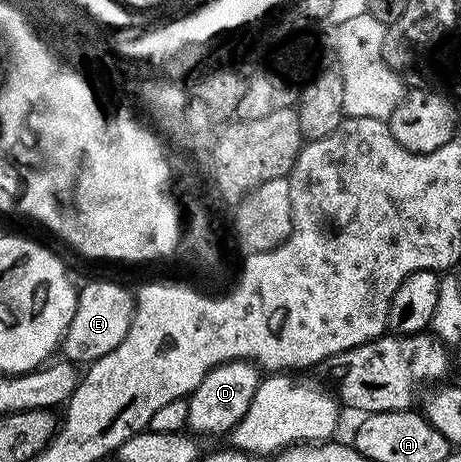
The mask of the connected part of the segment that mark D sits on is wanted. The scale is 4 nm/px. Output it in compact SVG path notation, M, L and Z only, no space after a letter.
M236 360L215 366L187 398L186 429L195 436L200 436L199 434L230 435L232 427L245 416L260 381L261 372L254 361Z

